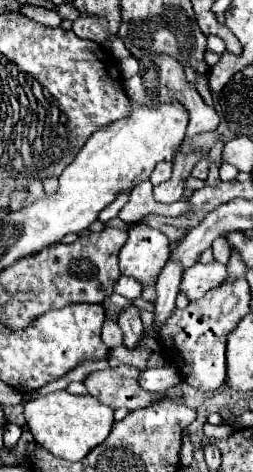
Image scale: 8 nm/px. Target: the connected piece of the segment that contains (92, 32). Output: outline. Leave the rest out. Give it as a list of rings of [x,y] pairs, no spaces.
[[[80,16],[72,22],[72,30],[76,36],[92,40],[92,42],[104,42],[106,38],[106,22],[104,18],[96,18],[96,16]]]

